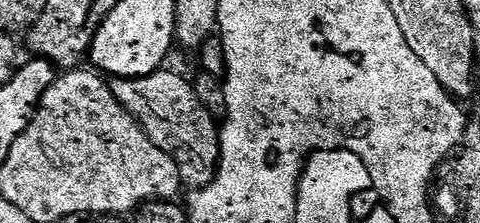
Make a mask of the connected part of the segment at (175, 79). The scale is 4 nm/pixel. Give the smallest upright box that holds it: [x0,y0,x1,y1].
[110,69,219,189]

